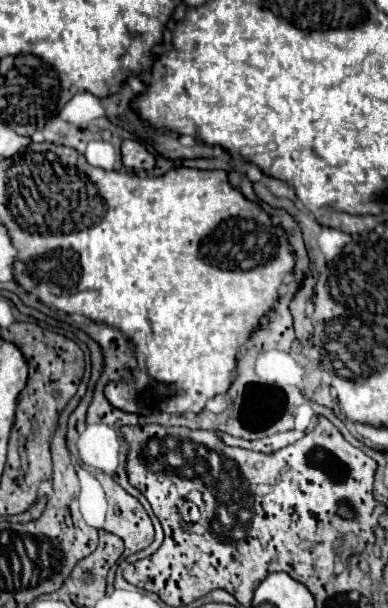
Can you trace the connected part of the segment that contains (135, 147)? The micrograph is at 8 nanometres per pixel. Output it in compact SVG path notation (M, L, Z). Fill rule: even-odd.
M126 140L122 144L122 162L130 170L154 170L156 168L156 158L150 154L140 142L136 140Z

